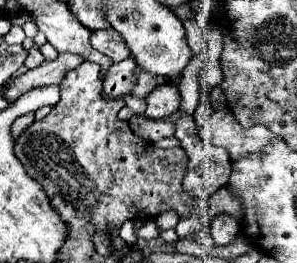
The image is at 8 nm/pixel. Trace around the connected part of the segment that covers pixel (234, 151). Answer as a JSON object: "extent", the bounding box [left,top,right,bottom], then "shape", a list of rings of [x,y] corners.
{"extent":[210,109,280,161],"shape":[[[218,109],[210,119],[212,129],[212,143],[224,147],[230,153],[232,161],[238,161],[252,153],[262,153],[270,139],[280,139],[270,129],[256,125],[250,129],[240,127],[234,115],[228,109]]]}

